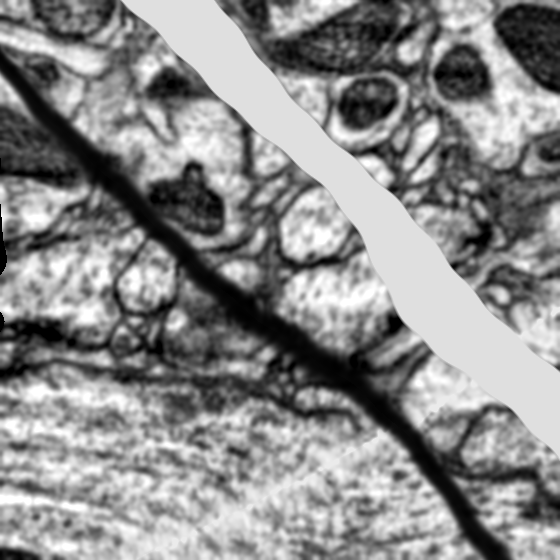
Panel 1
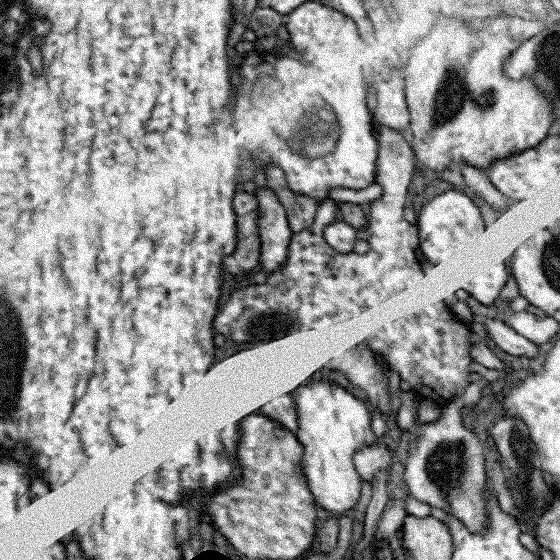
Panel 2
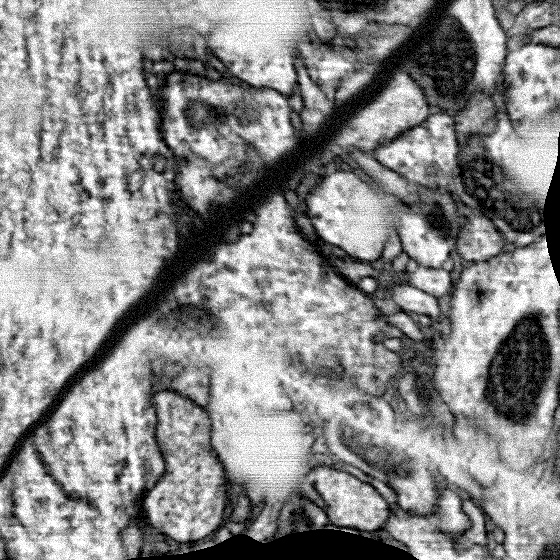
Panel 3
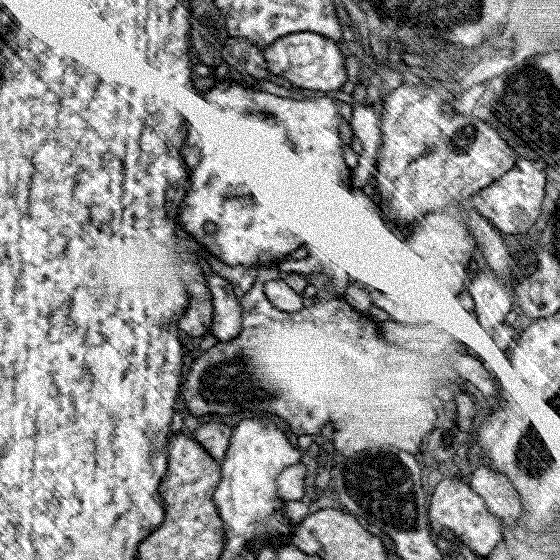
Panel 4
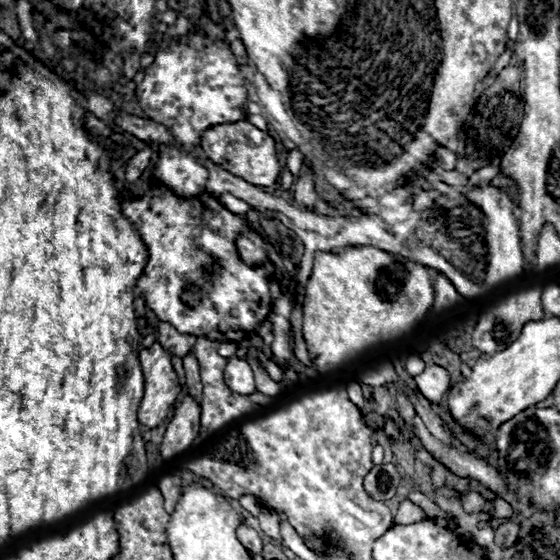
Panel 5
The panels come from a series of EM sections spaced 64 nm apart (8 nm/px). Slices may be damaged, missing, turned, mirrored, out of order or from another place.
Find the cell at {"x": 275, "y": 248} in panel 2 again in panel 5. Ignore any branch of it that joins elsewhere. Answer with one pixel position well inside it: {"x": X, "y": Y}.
{"x": 185, "y": 426}

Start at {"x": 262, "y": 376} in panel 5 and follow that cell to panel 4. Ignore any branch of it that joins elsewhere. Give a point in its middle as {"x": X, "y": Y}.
{"x": 296, "y": 281}

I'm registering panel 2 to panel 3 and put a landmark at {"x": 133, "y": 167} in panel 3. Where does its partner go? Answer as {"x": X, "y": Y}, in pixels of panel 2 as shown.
{"x": 194, "y": 135}

